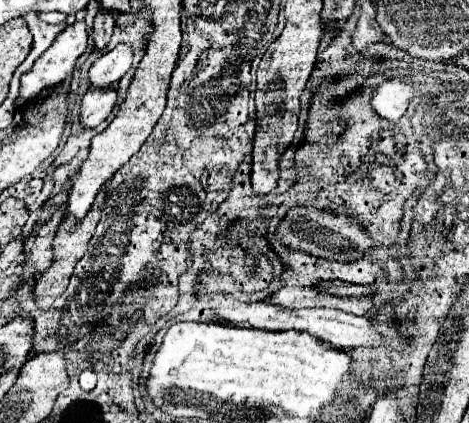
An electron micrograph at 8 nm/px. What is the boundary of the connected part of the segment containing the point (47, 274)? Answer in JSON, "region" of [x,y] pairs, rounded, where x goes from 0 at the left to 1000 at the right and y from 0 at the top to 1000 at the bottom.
{"region":[[[213,447],[213,456],[205,461],[200,470],[200,485],[192,489],[188,508],[175,518],[175,522],[162,522],[158,513],[136,513],[136,522],[128,527],[128,541],[119,551],[119,565],[115,565],[115,612],[111,612],[111,626],[81,655],[77,664],[77,678],[72,678],[72,693],[77,693],[77,721],[81,726],[107,726],[115,716],[115,707],[124,697],[132,697],[132,688],[145,678],[145,660],[162,631],[162,622],[175,612],[175,603],[183,598],[183,584],[188,584],[188,570],[196,565],[200,556],[200,541],[213,522],[213,508],[217,508],[217,489],[226,480],[226,456],[222,447]]]}

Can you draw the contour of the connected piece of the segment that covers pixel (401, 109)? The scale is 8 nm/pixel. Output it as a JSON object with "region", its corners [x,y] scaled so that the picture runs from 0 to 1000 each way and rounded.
{"region":[[[832,187],[802,206],[793,229],[793,253],[802,267],[836,291],[844,291],[870,258],[870,234],[883,220],[878,187]]]}

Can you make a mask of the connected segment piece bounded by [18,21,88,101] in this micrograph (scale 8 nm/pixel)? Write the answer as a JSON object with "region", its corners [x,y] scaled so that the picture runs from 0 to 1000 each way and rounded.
{"region":[[[162,50],[145,59],[119,97],[72,144],[68,163],[43,182],[43,220],[38,229],[64,239],[94,206],[111,206],[128,191],[141,191],[154,168],[162,139],[183,121],[188,78],[183,54]]]}

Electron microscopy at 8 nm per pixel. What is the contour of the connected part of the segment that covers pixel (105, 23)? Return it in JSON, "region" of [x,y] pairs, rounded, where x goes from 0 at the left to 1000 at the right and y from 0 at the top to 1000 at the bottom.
{"region":[[[213,26],[200,45],[200,97],[209,116],[222,116],[235,102],[239,69],[243,69],[243,35],[230,35],[226,26]]]}

